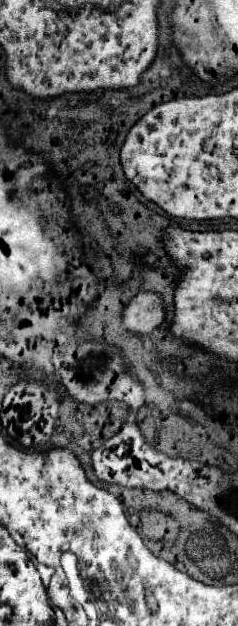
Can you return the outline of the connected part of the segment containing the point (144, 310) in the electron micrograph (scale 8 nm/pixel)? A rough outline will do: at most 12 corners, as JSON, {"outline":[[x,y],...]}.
{"outline":[[142,291],[124,309],[124,325],[136,335],[164,321],[164,301]]}

